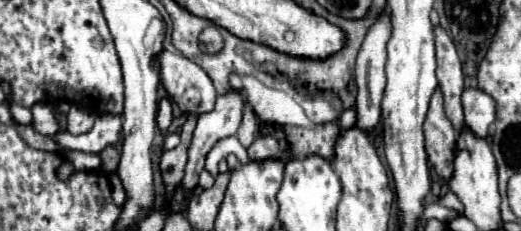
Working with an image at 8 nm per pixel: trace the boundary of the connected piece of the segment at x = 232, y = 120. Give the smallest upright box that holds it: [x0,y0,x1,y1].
[183,91,243,191]

